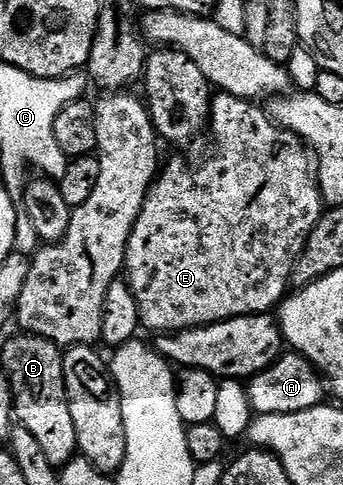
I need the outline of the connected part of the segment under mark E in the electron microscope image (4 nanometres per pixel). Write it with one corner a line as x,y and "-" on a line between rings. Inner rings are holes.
217,92
212,98
210,118
210,133
216,136
216,141
220,144
216,157
210,158
201,169
196,169
193,173
188,170
188,165
184,161
172,161
169,165
167,162
159,170
156,180
152,182
152,187
148,190
148,197
144,201
142,211
134,223
128,240
122,270
128,285
134,291
134,299
138,299
140,324
145,330
157,329
155,332
160,335
179,333
182,329
197,329
231,317
241,317
251,313
272,313
289,292
296,260
302,255
308,237
319,223
326,206
323,197
320,196
318,177
314,172
314,165
310,160
310,153
305,142
300,140
298,134
276,124
261,106
259,109
256,105
259,104
247,97
235,97
229,93

